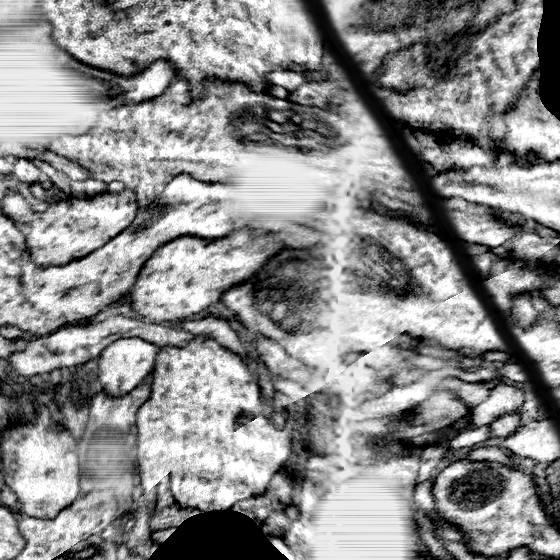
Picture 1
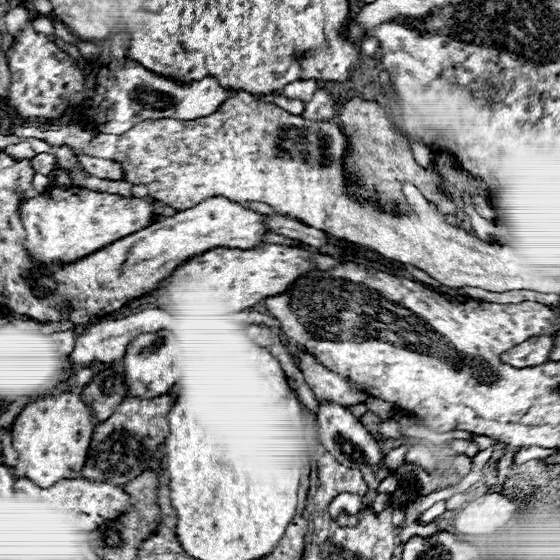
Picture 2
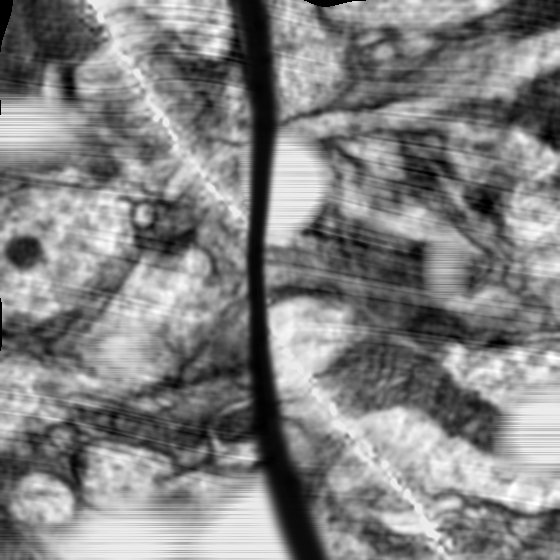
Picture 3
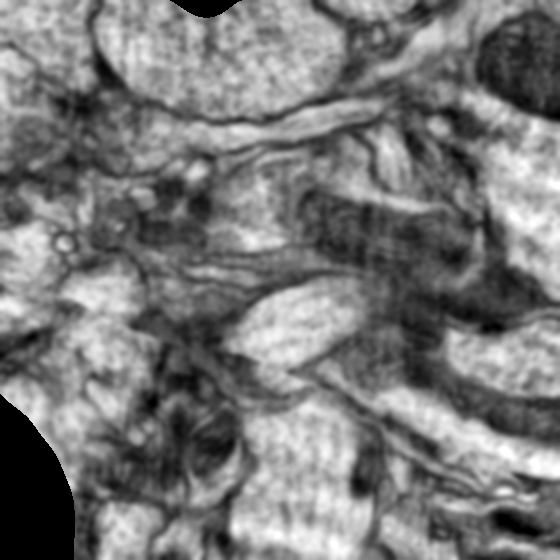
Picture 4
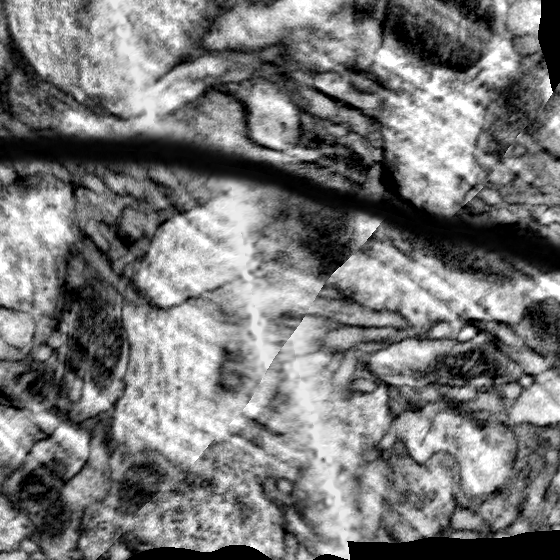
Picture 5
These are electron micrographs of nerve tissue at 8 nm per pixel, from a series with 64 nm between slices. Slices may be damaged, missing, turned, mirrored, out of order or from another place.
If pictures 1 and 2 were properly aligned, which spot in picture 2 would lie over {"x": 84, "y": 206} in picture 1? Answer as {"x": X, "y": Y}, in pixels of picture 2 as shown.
{"x": 88, "y": 196}

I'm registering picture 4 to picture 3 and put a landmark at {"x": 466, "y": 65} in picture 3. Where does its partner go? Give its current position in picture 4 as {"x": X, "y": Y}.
{"x": 421, "y": 44}

